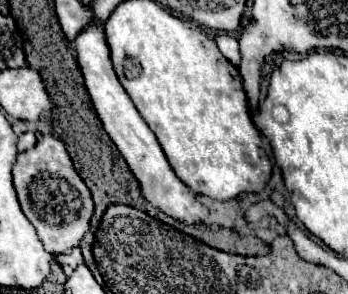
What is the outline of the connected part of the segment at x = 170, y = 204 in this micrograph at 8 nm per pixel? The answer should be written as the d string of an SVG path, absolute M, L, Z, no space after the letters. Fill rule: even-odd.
M92 25L88 29L84 29L76 39L74 39L74 47L76 47L76 59L78 65L82 69L84 75L84 83L86 89L90 93L94 111L98 113L106 133L110 135L110 139L114 141L114 145L118 147L120 155L126 159L130 171L134 173L142 195L162 213L188 223L188 225L196 225L196 223L204 223L204 219L208 219L210 211L206 205L200 203L200 197L188 189L186 183L182 183L178 179L178 175L174 173L174 169L170 167L164 151L160 149L160 143L156 139L156 135L150 131L150 127L146 125L146 121L140 117L138 109L134 107L134 103L130 101L128 93L124 91L124 87L120 85L112 63L110 63L110 49L106 45L104 33L98 25Z

